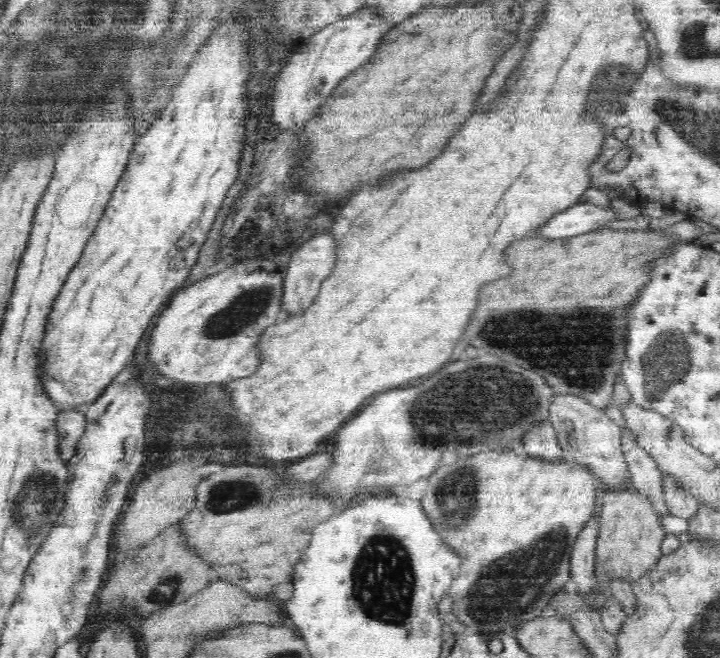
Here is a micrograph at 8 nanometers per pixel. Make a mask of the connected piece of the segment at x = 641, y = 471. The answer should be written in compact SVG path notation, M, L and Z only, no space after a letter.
M622 429L622 449L632 473L632 490L642 495L651 505L653 512L667 515L665 506L664 477L656 467L656 463L648 454L636 445L630 430Z

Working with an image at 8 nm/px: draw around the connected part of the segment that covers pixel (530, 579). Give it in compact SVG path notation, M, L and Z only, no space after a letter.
M487 449L478 455L460 457L454 464L438 467L435 472L428 477L428 486L425 489L422 500L420 500L422 511L430 521L434 531L438 532L438 536L444 540L454 553L460 557L460 570L455 580L449 585L445 593L452 601L452 617L460 626L468 628L468 632L472 634L490 634L497 635L500 633L514 633L524 623L534 622L542 616L550 612L550 602L556 600L562 594L566 583L571 579L571 554L584 522L589 520L589 514L593 512L597 491L593 486L592 476L582 468L575 466L553 466L543 462L524 462L522 458L518 458L514 453L508 456L501 456L498 452L488 452Z

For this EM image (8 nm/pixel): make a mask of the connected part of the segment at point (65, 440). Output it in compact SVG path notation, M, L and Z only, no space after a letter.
M80 404L59 406L53 426L56 427L57 456L62 464L67 464L76 455L76 446L86 425L85 407Z

